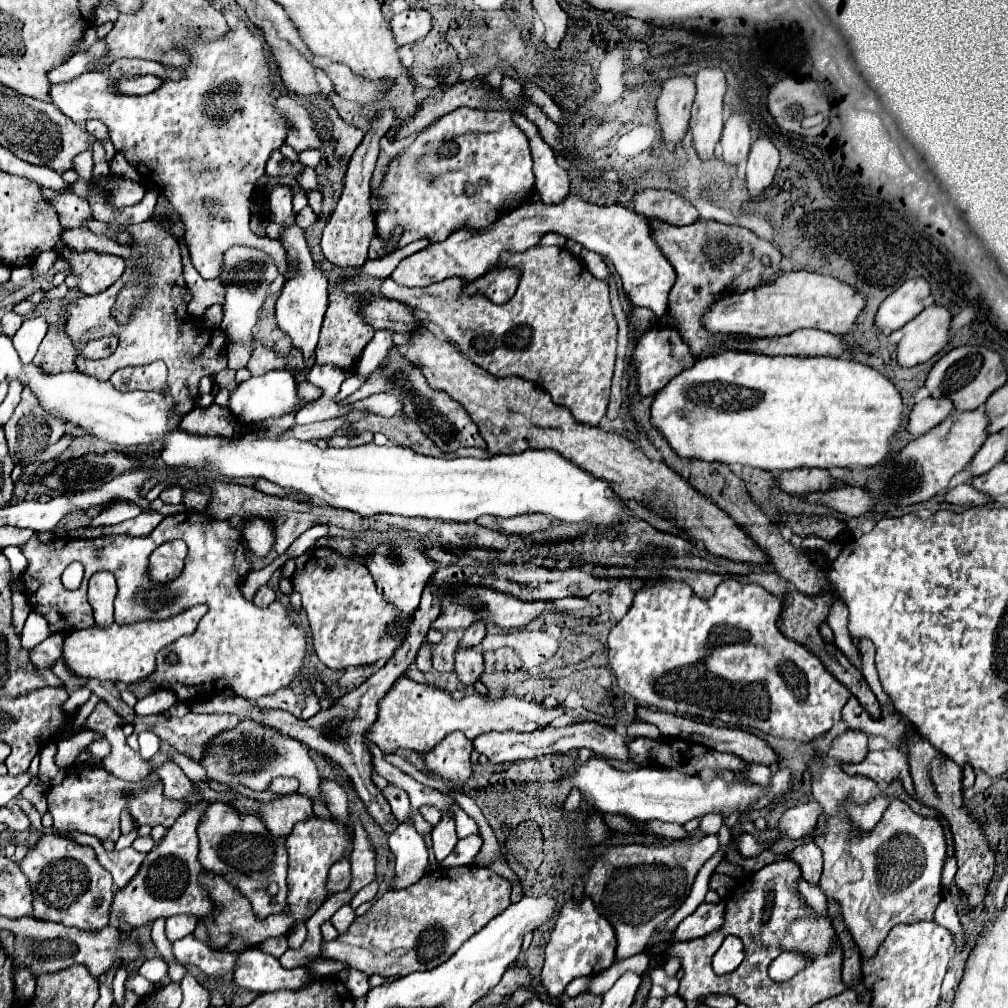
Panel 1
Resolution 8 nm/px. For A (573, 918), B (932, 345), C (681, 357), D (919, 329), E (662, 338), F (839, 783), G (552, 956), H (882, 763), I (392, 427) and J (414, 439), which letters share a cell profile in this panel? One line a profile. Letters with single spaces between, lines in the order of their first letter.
A G
B D
C E
F
H
I J

